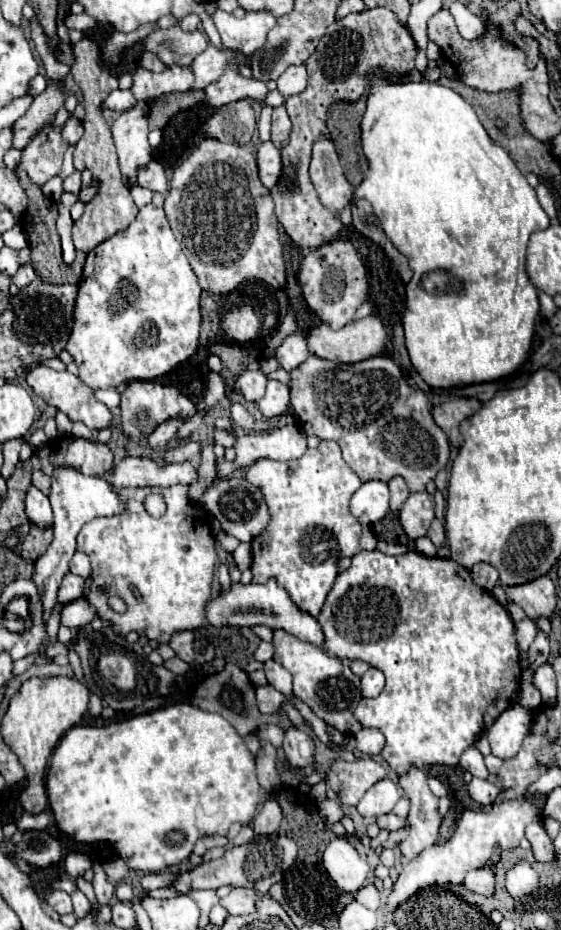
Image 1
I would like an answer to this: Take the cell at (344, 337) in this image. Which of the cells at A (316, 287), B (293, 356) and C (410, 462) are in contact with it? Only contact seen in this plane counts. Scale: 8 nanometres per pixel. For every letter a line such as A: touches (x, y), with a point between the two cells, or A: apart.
A: touches (334, 328)
B: touches (307, 345)
C: touches (345, 363)

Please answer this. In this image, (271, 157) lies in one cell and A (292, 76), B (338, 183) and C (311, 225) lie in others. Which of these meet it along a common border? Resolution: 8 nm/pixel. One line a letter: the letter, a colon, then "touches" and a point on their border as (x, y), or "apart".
A: apart
B: apart
C: touches (280, 170)

